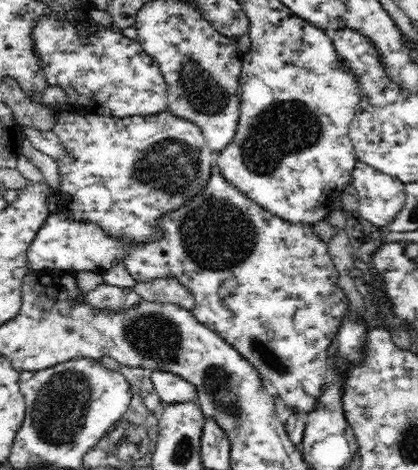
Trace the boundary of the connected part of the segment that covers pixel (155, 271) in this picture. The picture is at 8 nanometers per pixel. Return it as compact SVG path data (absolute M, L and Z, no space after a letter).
M214 169L213 175L210 176L210 181L206 185L206 189L196 193L190 199L190 205L186 205L186 209L180 209L178 213L174 213L174 217L170 217L170 221L166 221L166 241L154 241L154 243L138 243L138 245L127 245L123 241L111 239L102 231L102 228L92 223L78 223L76 220L69 219L67 213L54 212L48 217L42 227L37 231L36 237L30 242L27 251L27 267L31 270L64 270L74 271L94 271L94 273L103 273L107 267L111 265L111 261L116 258L124 258L124 264L128 268L128 272L133 278L138 281L152 281L152 279L160 279L160 277L175 277L178 283L181 283L186 289L192 292L195 299L195 307L192 309L194 318L198 319L204 326L212 329L218 336L226 339L230 346L238 350L253 367L259 372L261 379L267 386L279 395L284 401L284 405L293 411L303 411L310 413L318 402L319 394L322 393L323 385L330 379L329 372L330 361L329 349L330 343L334 341L334 333L340 326L341 318L344 310L349 305L348 297L344 291L338 287L338 271L334 268L332 257L328 254L328 244L314 233L310 224L290 224L286 220L278 219L272 212L268 212L266 208L254 203L248 196L242 195L238 188L233 187L219 175L218 169Z

